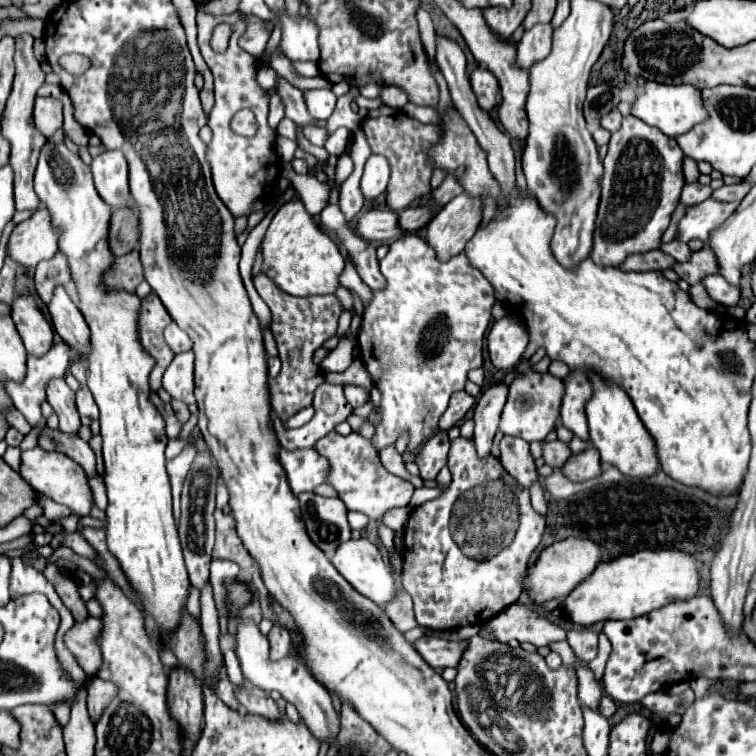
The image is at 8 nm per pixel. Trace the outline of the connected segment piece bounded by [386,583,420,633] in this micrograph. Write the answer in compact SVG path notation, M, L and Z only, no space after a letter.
M398 583L398 597L388 605L386 615L388 619L394 623L394 627L398 627L398 631L410 631L414 627L420 627L414 619L414 609L412 609L412 599L410 595L402 589L402 585Z

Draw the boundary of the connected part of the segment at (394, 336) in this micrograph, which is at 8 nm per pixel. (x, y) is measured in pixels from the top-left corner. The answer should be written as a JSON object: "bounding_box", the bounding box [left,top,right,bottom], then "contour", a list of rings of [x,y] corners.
{"bounding_box":[358,235,494,453],"contour":[[[404,235],[390,245],[388,255],[380,261],[380,271],[386,277],[386,287],[372,291],[370,303],[364,307],[362,325],[358,331],[360,359],[370,373],[374,385],[382,393],[380,421],[376,433],[370,439],[376,451],[394,445],[402,433],[408,433],[408,451],[416,453],[438,429],[438,419],[448,407],[452,393],[462,391],[468,373],[482,367],[482,345],[484,333],[490,325],[490,311],[494,305],[492,285],[484,275],[472,269],[464,253],[454,259],[440,263],[420,235]]]}

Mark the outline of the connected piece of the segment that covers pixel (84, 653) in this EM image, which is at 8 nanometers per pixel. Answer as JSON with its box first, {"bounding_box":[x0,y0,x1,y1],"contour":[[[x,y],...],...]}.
{"bounding_box":[66,617,102,675],"contour":[[[86,617],[76,621],[70,631],[66,631],[66,647],[78,659],[78,665],[88,673],[94,675],[100,667],[100,655],[94,655],[94,635],[100,631],[102,623],[96,617]]]}

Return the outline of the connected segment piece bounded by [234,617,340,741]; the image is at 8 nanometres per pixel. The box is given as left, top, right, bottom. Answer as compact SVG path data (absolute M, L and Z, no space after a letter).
M240 617L238 627L236 627L236 655L244 673L244 679L250 681L252 685L264 689L264 691L280 691L282 697L290 703L296 705L300 719L308 725L310 731L314 731L314 735L318 735L320 741L336 739L336 733L340 731L340 719L332 707L332 699L328 689L316 681L316 677L308 671L308 667L302 661L296 661L292 657L282 659L282 663L276 663L270 659L270 643L268 639L260 633L258 625L252 619L244 619Z

